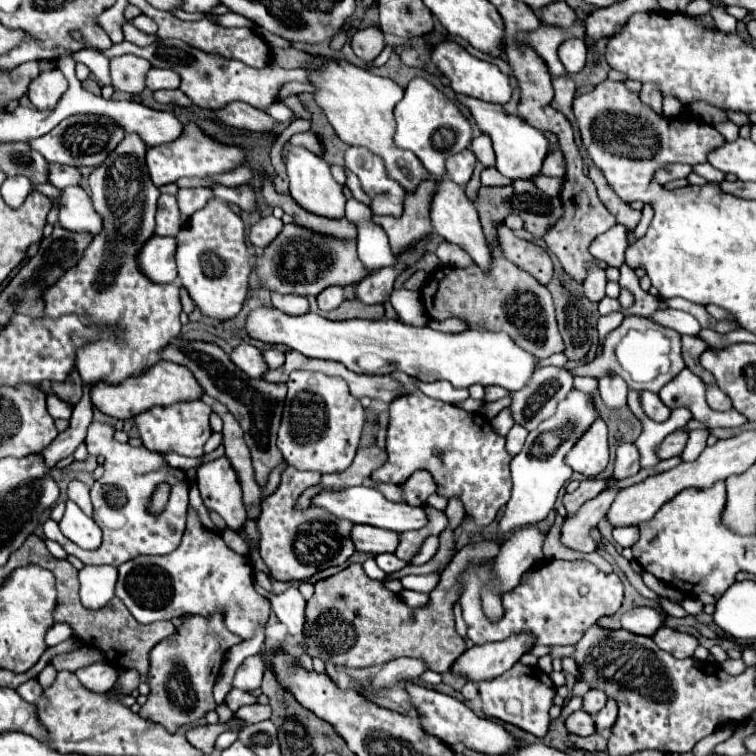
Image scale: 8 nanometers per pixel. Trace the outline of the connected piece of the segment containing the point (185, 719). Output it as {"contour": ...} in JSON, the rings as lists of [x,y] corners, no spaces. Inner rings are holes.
{"contour":[[[218,611],[210,617],[184,617],[182,625],[176,627],[176,633],[172,637],[162,639],[150,651],[150,695],[148,701],[140,707],[138,715],[142,719],[164,725],[168,733],[176,733],[182,725],[190,725],[202,719],[206,711],[212,711],[216,707],[212,699],[212,687],[224,663],[224,655],[240,641],[242,637],[236,637],[226,629],[224,617]]]}

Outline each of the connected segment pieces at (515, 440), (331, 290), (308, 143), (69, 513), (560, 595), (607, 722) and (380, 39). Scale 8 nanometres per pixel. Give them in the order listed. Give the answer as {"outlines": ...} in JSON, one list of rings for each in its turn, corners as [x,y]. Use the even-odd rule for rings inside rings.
{"outlines":[[[[514,425],[510,429],[510,433],[506,435],[506,449],[508,449],[510,455],[518,455],[518,451],[522,449],[522,445],[526,441],[526,435],[528,435],[528,431],[520,425]]],[[[328,287],[318,297],[318,305],[320,305],[322,311],[332,311],[332,309],[340,307],[342,301],[344,301],[344,293],[342,293],[340,287]]],[[[314,131],[298,133],[298,135],[294,135],[294,137],[290,139],[290,143],[292,143],[292,145],[304,145],[304,147],[308,147],[312,153],[316,153],[316,155],[322,155],[322,153],[324,153],[324,145],[322,145],[320,137],[318,137]]],[[[66,501],[66,513],[60,521],[62,533],[82,549],[98,549],[102,543],[102,531],[74,501]]],[[[490,561],[486,563],[486,565],[482,565],[482,567],[472,567],[468,573],[464,573],[462,575],[462,581],[464,581],[464,591],[462,591],[462,597],[460,597],[460,605],[462,605],[462,615],[464,615],[464,621],[466,621],[466,625],[468,625],[468,637],[476,643],[476,645],[480,645],[480,643],[488,643],[488,641],[502,641],[502,639],[508,639],[510,635],[514,635],[514,633],[520,633],[520,631],[528,631],[528,633],[532,633],[534,637],[536,637],[536,645],[576,645],[580,639],[582,639],[582,635],[584,635],[584,631],[586,629],[590,629],[592,625],[596,625],[598,623],[598,619],[600,617],[606,617],[606,615],[614,615],[618,609],[620,609],[620,605],[622,605],[622,597],[624,597],[624,587],[622,587],[622,581],[620,581],[620,577],[616,575],[616,573],[602,573],[596,565],[592,565],[592,563],[588,563],[588,561],[548,561],[548,563],[544,563],[540,569],[532,569],[532,571],[528,571],[526,575],[528,575],[528,581],[524,583],[524,587],[516,587],[512,593],[504,593],[504,617],[496,623],[496,625],[492,625],[486,617],[484,617],[484,613],[482,613],[482,609],[480,609],[480,585],[484,583],[484,581],[488,581],[488,565],[490,565]],[[580,585],[588,585],[590,587],[590,595],[580,595],[578,593],[578,587]]],[[[608,699],[606,707],[594,715],[596,727],[598,729],[610,729],[614,725],[614,721],[616,721],[616,715],[618,715],[618,705],[616,705],[614,699]]],[[[376,23],[370,25],[370,27],[366,27],[366,29],[356,31],[356,35],[352,37],[350,45],[352,45],[354,53],[362,61],[366,61],[366,63],[372,63],[382,53],[382,49],[386,47],[384,33],[380,31],[380,27]]]]}

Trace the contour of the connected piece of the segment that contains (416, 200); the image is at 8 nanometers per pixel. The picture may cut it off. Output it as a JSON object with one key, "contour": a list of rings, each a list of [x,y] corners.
{"contour":[[[422,181],[418,189],[406,193],[404,197],[404,211],[400,217],[380,217],[372,215],[374,223],[382,225],[390,239],[390,247],[394,257],[402,255],[410,245],[416,245],[422,237],[430,235],[432,225],[430,225],[430,199],[436,189],[436,181]]]}

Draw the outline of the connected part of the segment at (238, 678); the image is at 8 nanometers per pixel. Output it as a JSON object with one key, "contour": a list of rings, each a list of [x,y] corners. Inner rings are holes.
{"contour":[[[260,655],[248,657],[238,667],[238,671],[234,675],[234,681],[232,681],[232,687],[240,689],[240,691],[254,691],[254,689],[260,687],[262,675],[264,675],[264,665],[260,661]]]}

